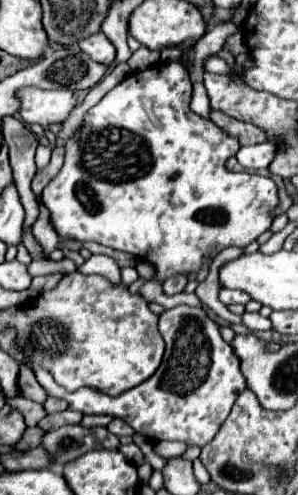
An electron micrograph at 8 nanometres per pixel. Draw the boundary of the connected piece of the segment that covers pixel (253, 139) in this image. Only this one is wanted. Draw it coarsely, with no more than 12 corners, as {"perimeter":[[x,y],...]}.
{"perimeter":[[211,112],[223,132],[241,146],[267,138],[261,128],[235,120],[223,112]]}

